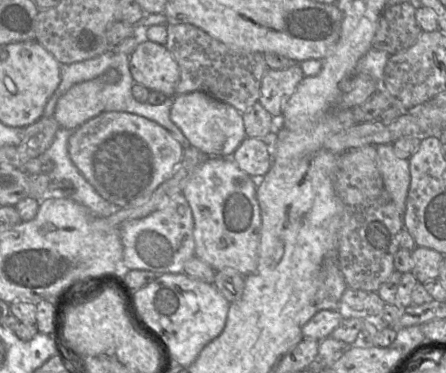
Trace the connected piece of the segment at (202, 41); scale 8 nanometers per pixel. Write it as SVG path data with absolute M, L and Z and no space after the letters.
M167 24L167 29L165 46L180 68L176 95L204 92L230 104L242 114L259 101L261 80L268 70L263 53L230 48L192 24Z

